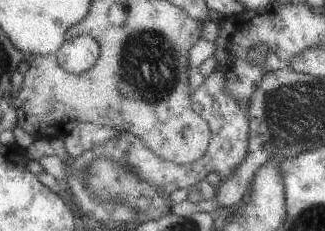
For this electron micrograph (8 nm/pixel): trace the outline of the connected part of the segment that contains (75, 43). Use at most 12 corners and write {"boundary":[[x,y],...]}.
{"boundary":[[88,35],[63,40],[53,54],[61,69],[78,74],[96,62]]}

